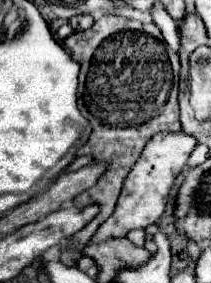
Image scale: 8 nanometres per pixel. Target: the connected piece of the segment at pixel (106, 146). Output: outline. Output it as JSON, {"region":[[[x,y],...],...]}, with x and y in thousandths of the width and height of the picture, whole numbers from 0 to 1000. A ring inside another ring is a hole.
{"region":[[[483,57],[464,64],[417,106],[398,113],[341,113],[313,141],[303,163],[332,177],[341,205],[389,233],[379,240],[379,311],[370,311],[370,375],[379,396],[427,424],[436,438],[436,473],[427,495],[370,523],[370,544],[445,544],[445,565],[502,565],[521,572],[521,601],[464,650],[427,671],[408,671],[408,714],[464,707],[483,721],[483,749],[408,799],[408,813],[370,820],[294,862],[289,922],[332,943],[360,940],[360,922],[398,905],[393,876],[427,834],[464,813],[464,799],[540,749],[550,707],[569,693],[569,664],[664,558],[692,502],[749,473],[749,466],[844,466],[853,459],[853,424],[844,424],[844,233],[806,219],[796,198],[796,163],[730,78],[664,78],[664,71],[607,71],[607,64],[559,64],[559,57]]]}

